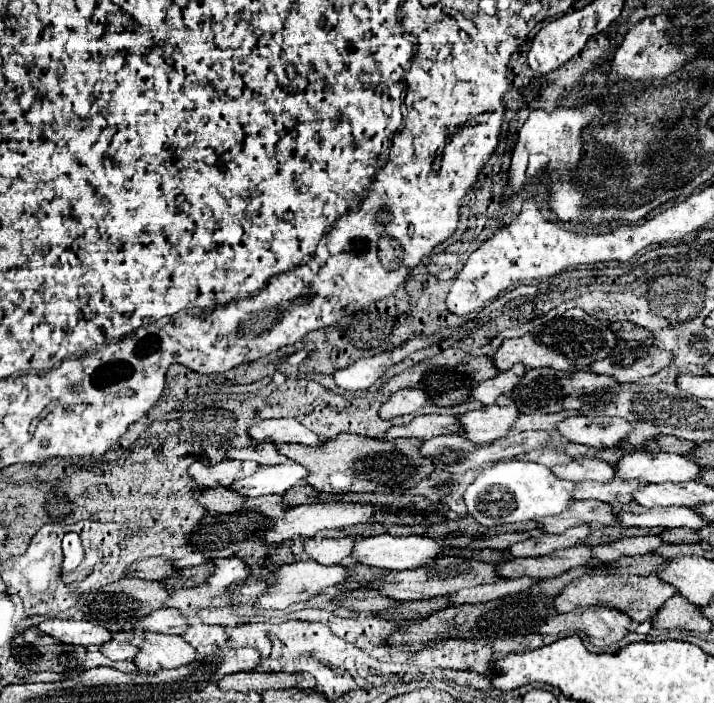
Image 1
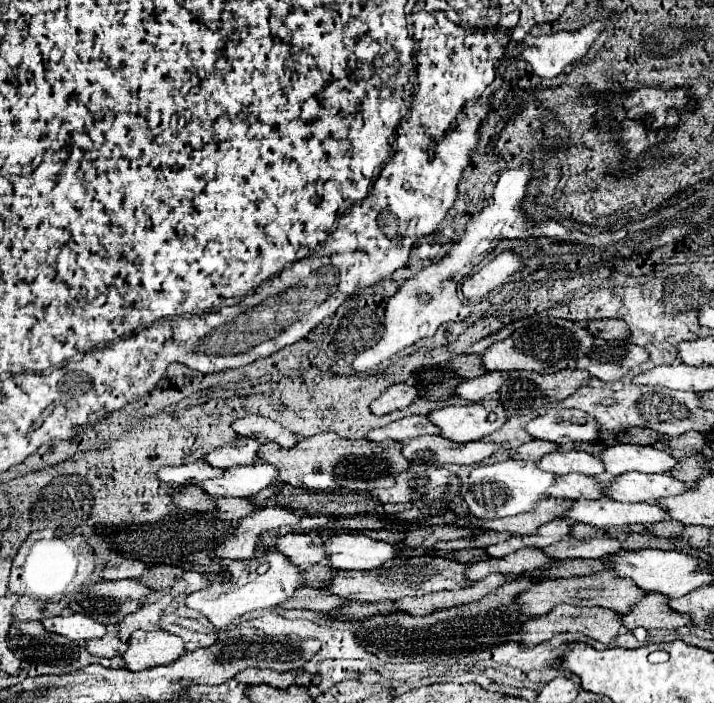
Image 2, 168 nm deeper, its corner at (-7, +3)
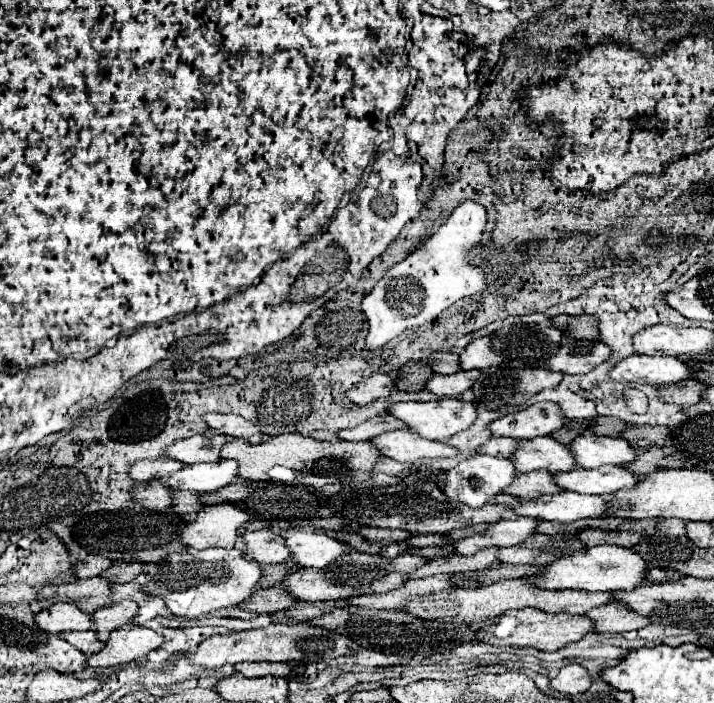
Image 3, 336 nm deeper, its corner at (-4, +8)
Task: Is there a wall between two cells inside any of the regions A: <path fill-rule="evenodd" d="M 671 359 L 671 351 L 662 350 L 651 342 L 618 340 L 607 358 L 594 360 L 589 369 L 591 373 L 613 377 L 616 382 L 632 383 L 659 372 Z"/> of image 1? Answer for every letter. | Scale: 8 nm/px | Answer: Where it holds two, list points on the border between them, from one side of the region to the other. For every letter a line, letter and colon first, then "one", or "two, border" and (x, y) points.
A: one

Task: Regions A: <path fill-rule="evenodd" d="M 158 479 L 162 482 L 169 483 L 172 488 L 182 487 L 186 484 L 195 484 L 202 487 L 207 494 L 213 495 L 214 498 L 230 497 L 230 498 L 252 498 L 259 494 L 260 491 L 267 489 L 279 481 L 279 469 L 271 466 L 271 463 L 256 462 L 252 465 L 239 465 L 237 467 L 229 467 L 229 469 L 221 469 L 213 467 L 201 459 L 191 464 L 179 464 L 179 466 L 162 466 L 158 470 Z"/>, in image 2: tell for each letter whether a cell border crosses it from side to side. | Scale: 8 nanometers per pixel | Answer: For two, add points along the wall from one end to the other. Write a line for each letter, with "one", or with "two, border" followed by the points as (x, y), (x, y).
A: two, border (225, 470), (222, 474), (203, 480), (198, 484)

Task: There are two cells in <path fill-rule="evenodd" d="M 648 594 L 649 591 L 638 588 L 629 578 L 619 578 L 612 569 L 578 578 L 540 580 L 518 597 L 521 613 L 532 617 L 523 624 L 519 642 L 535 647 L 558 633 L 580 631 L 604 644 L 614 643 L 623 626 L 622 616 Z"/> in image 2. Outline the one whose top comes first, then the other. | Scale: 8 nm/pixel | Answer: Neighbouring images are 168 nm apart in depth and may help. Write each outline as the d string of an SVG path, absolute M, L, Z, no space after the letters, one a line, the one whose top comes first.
M611 569L578 578L540 580L532 588L520 594L518 603L521 606L521 613L531 617L548 614L549 611L562 604L578 607L604 607L624 616L625 613L630 612L631 607L648 594L649 591L638 588L629 578L619 578Z
M562 604L556 606L556 608L549 611L548 614L533 616L528 619L522 626L519 642L527 647L535 647L535 645L549 641L558 633L580 631L587 637L596 639L596 641L600 641L604 644L611 644L620 636L620 629L622 629L622 626L622 615L617 611L611 611L610 609L597 606L578 607L575 605Z

